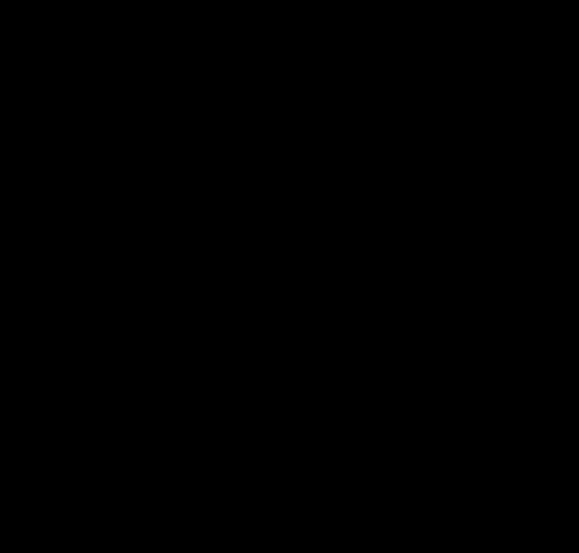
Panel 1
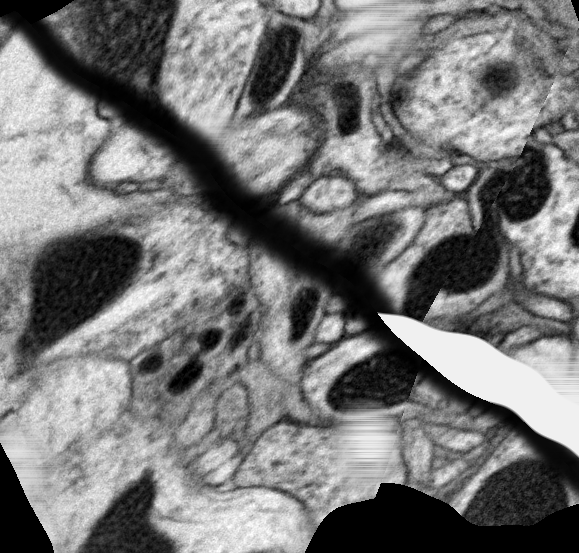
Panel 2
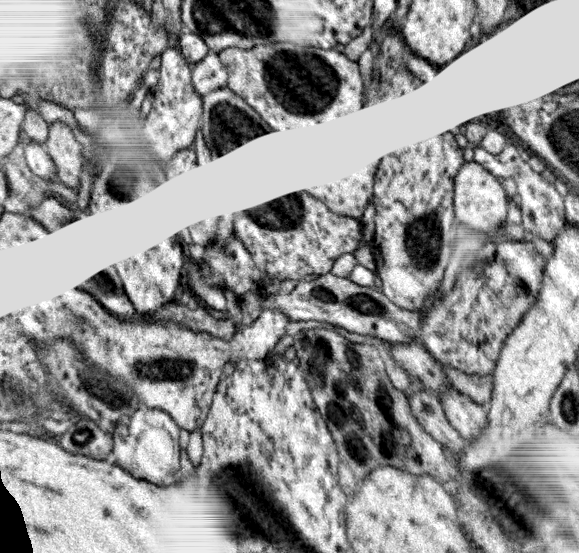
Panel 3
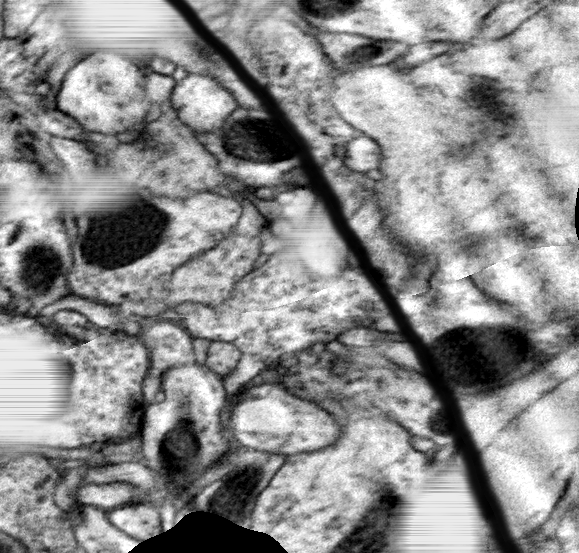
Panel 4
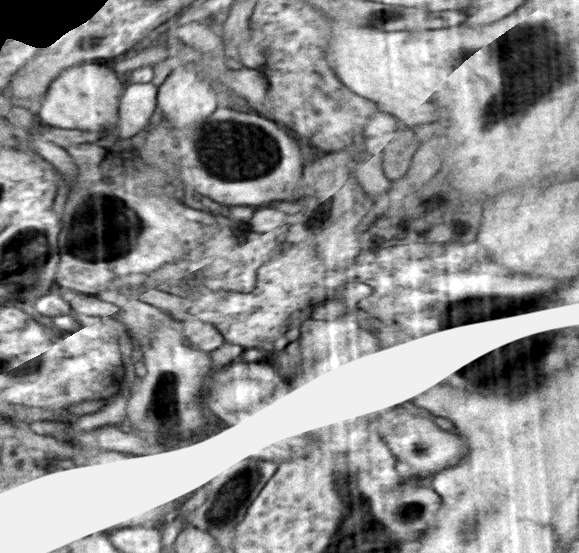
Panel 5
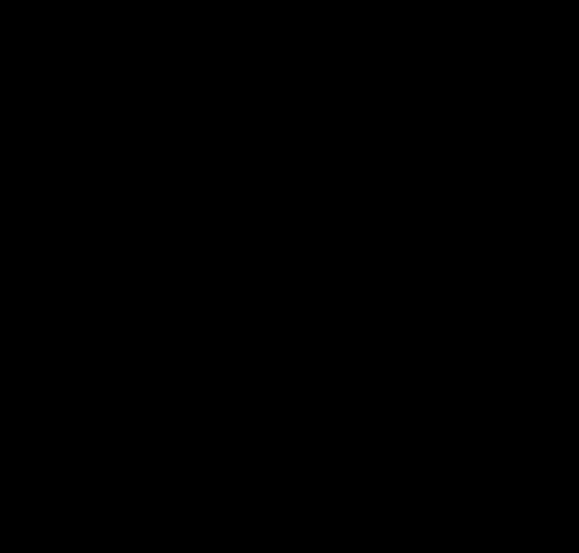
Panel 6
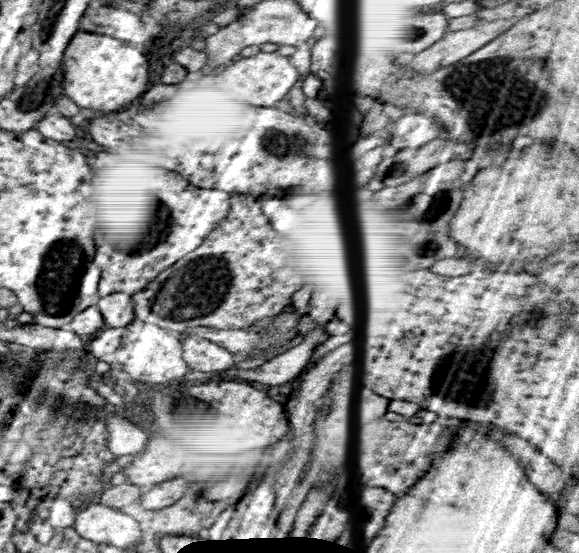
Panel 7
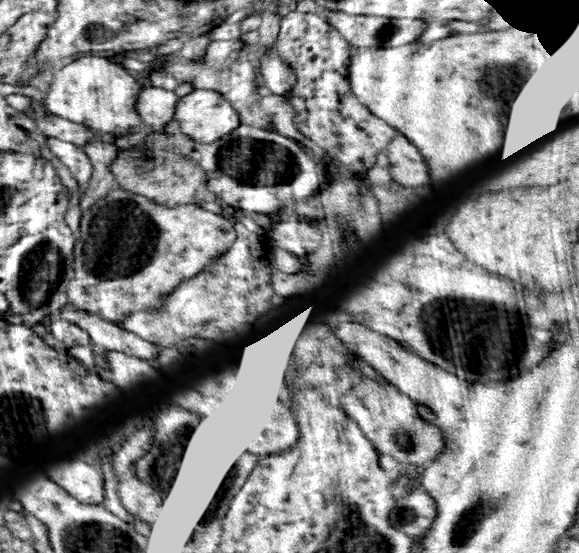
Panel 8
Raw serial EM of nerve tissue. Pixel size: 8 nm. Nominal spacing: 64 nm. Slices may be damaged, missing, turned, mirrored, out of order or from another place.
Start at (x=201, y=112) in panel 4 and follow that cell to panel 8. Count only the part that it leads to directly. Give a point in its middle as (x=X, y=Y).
(x=205, y=115)

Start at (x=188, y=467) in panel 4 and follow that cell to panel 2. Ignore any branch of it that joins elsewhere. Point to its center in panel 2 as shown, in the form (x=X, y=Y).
(x=349, y=139)

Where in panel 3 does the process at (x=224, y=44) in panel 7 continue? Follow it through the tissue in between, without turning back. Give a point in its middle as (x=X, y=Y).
(x=542, y=209)

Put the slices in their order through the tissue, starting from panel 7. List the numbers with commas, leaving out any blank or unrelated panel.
7, 3, 2, 5, 8, 4

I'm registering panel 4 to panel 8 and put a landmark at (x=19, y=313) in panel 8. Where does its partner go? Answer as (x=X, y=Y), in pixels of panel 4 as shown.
(x=21, y=307)

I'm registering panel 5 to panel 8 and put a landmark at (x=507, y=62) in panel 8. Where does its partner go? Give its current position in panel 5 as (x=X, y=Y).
(x=528, y=27)

